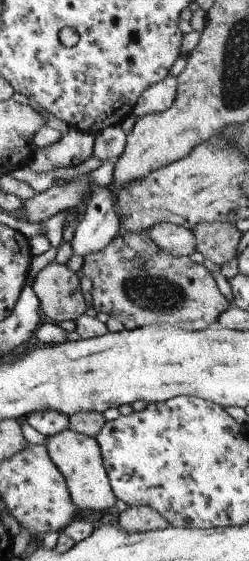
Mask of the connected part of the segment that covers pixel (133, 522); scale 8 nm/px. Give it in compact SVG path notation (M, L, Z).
M146 506L127 507L116 518L116 525L127 532L154 531L169 526L169 523L159 513Z

